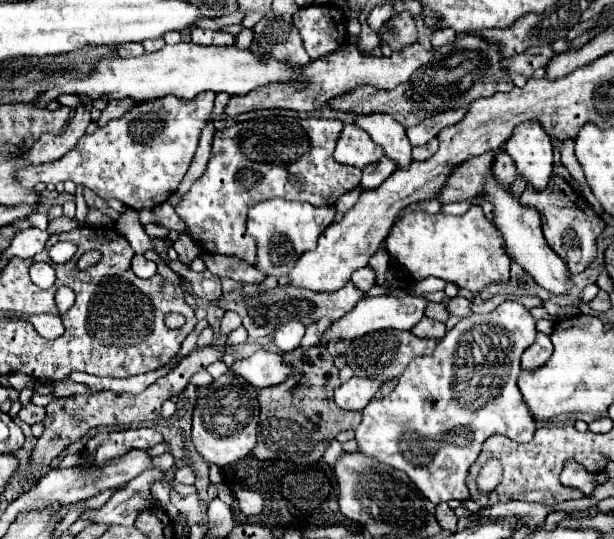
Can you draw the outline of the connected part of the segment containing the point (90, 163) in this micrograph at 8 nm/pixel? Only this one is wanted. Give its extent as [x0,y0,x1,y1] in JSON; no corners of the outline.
[20,91,214,209]

